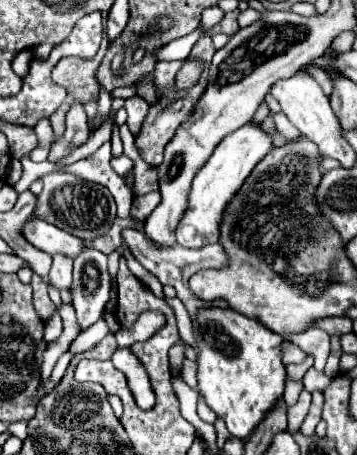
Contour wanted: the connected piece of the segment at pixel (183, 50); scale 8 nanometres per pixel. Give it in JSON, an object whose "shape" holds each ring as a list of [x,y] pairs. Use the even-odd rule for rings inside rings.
{"shape":[[[194,30],[188,36],[182,36],[182,38],[172,40],[170,44],[166,44],[164,48],[158,50],[156,60],[184,60],[184,58],[188,58],[192,46],[198,42],[200,36],[202,36],[202,30]]]}

